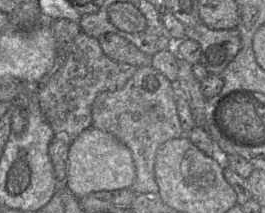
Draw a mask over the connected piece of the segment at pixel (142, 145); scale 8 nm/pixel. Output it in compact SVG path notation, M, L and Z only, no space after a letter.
M150 63L136 66L135 73L117 90L99 93L92 104L92 126L111 133L131 151L135 179L131 189L136 194L157 195L156 153L161 144L184 134L179 120L172 82Z

